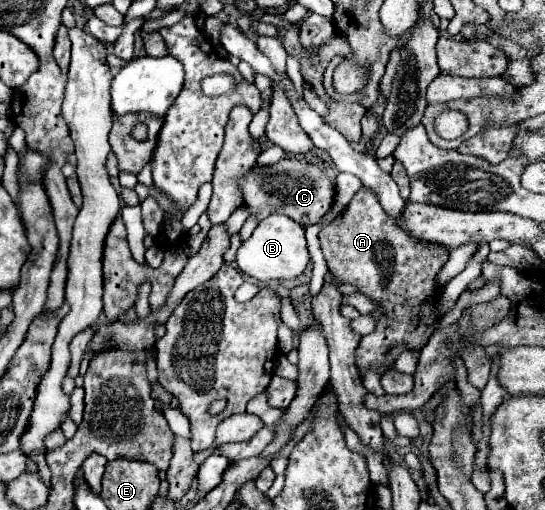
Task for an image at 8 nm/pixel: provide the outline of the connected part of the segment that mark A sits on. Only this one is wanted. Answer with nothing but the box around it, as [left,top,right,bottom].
[320,186,450,374]

